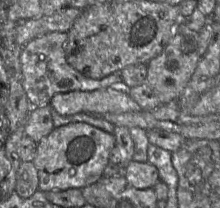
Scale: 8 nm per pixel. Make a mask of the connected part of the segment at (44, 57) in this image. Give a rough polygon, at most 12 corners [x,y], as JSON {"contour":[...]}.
{"contour":[[65,32],[25,44],[19,60],[32,107],[56,93],[118,85],[119,73],[92,79],[65,59]]}

